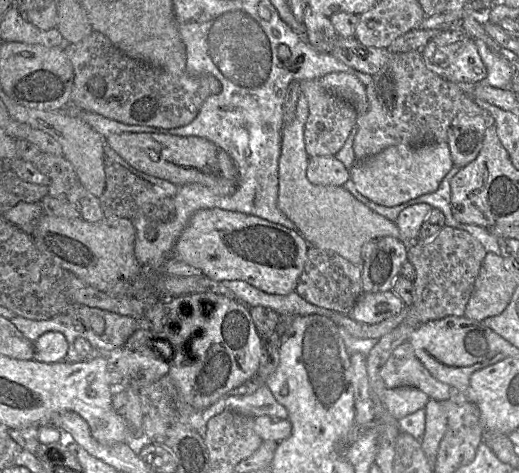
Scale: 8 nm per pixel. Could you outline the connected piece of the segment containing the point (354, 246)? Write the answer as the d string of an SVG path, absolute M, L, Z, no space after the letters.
M301 93L294 118L285 123L282 129L278 165L278 208L295 224L296 230L310 247L333 251L352 264L362 266L363 244L383 236L401 239L399 229L395 222L372 211L343 186L315 185L308 180L306 170L310 157L304 142L304 127L308 115L307 98Z

